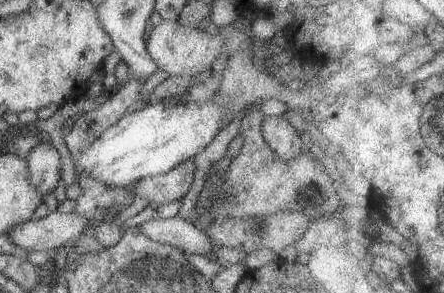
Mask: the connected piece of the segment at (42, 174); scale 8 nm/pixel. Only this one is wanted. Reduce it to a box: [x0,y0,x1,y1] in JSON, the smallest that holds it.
[26,133,61,195]

